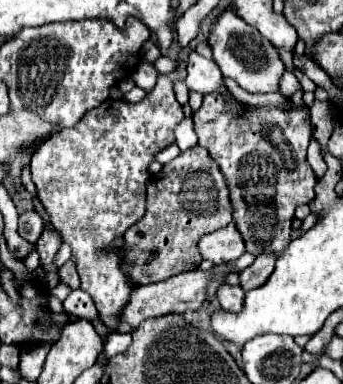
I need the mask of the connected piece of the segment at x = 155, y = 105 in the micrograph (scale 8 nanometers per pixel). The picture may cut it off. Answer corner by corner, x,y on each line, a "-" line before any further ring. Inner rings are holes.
179,59
175,71
169,75
159,75
153,91
149,91
147,97
139,103
127,103
123,99
119,101
107,99
99,107
89,109
75,127
69,127
57,135
51,135
33,153
31,163
29,163
31,177
39,193
39,201
45,205
51,225
61,235
61,241
71,247
71,257
75,259
77,273
81,277
81,289
93,297
103,323
111,329
115,329
119,323
117,317
129,299
131,283
127,275
121,271
117,253
107,253
105,247
111,245
115,237
123,237
125,231
131,225
135,225
135,221
139,221
145,213
145,187
151,177
147,167
155,161
155,155
159,151
175,143
173,131
183,119
183,109
175,99
173,85
175,81
185,79
187,75
185,69
187,69
187,63

